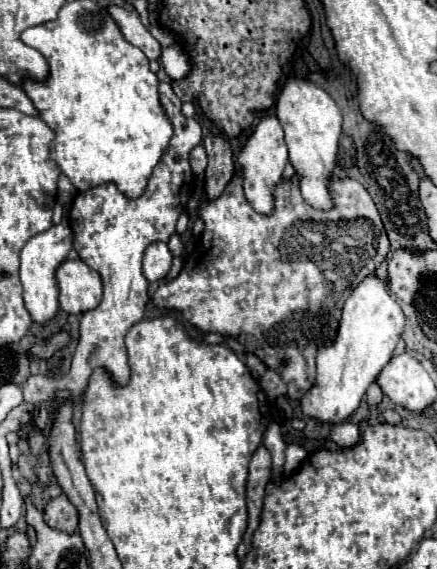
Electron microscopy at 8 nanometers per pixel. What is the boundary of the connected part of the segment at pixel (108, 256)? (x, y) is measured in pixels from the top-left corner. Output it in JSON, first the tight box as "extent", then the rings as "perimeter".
{"extent":[23,84,201,404],"perimeter":[[[159,84],[159,100],[165,116],[173,124],[171,142],[161,158],[161,162],[153,168],[147,188],[139,198],[127,198],[113,182],[95,186],[87,192],[75,196],[69,218],[73,228],[73,248],[77,250],[79,258],[101,274],[103,280],[103,298],[97,308],[89,310],[81,318],[79,328],[79,344],[71,362],[69,374],[55,380],[47,386],[43,376],[31,376],[23,388],[25,402],[39,404],[49,398],[55,390],[69,390],[73,400],[83,396],[91,370],[103,366],[109,370],[115,382],[127,382],[129,378],[129,362],[127,362],[127,348],[123,344],[127,330],[143,318],[145,302],[149,300],[147,288],[149,282],[141,272],[143,252],[153,242],[169,242],[175,234],[175,224],[181,212],[193,194],[195,176],[189,166],[189,152],[201,142],[201,126],[195,118],[185,118],[181,114],[181,100],[171,90],[171,84]]]}

